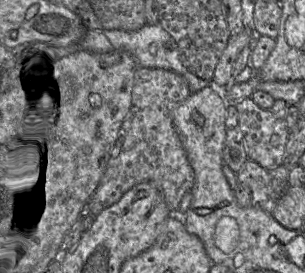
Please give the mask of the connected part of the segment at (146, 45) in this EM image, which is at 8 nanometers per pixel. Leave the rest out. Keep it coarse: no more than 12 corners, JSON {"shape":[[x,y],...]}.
{"shape":[[159,23],[137,31],[103,29],[115,50],[138,67],[173,71],[191,93],[210,86],[181,63]]}

